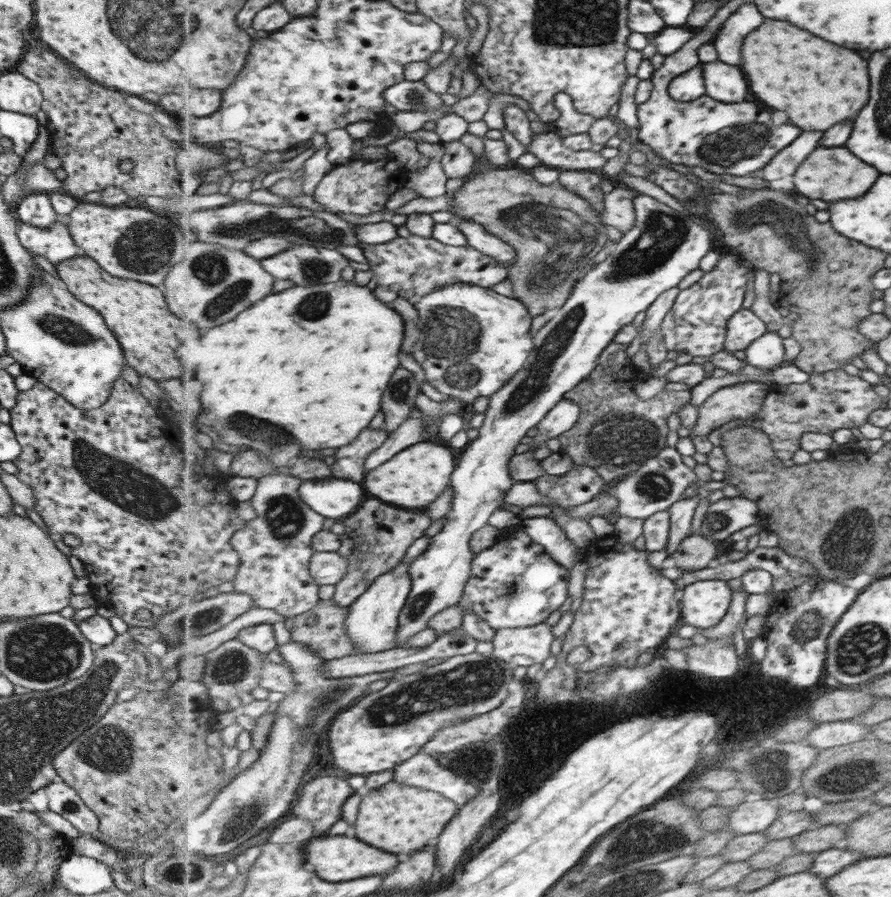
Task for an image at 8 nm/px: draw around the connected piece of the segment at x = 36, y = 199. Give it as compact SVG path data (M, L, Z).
M46 192L22 196L12 207L12 213L19 223L30 224L37 228L47 228L60 218L49 204Z

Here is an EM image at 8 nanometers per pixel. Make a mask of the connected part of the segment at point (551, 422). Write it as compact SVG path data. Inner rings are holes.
M567 398L558 402L558 406L551 409L549 415L538 424L533 433L534 442L541 445L547 440L560 437L564 432L571 430L581 416L581 407Z

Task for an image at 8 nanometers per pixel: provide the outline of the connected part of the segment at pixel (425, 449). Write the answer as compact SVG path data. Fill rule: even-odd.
M419 441L411 448L399 452L381 468L369 472L365 488L389 504L405 506L405 509L426 510L429 504L435 502L437 496L450 485L455 471L455 456L446 444L440 441Z

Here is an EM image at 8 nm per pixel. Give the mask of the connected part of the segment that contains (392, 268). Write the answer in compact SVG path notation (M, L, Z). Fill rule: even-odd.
M411 234L406 238L397 237L385 244L362 244L361 249L378 284L392 288L403 299L422 297L459 281L493 288L509 278L510 274L510 268L506 264L471 245L449 246L433 237Z

